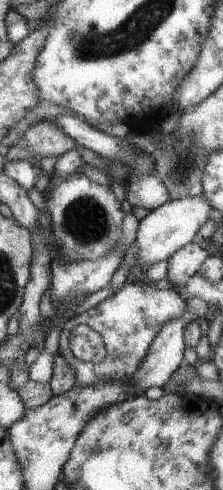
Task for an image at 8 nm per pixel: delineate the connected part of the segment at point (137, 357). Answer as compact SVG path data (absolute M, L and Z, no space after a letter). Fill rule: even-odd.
M147 280L127 283L115 295L107 297L95 307L71 317L65 323L60 338L60 355L67 359L67 363L75 369L77 385L81 387L95 387L97 383L135 383L139 379L139 371L151 353L155 339L167 321L181 317L187 309L187 303L172 287L157 290L147 285ZM84 324L98 332L104 339L105 358L100 363L84 363L79 361L71 351L71 333L77 325Z

